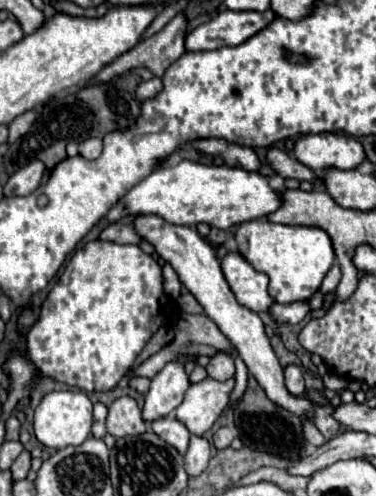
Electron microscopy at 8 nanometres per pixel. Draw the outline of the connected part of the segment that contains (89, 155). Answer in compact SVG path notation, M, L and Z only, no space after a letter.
M85 139L83 143L79 143L79 153L85 159L97 159L101 155L101 149L103 149L101 139Z

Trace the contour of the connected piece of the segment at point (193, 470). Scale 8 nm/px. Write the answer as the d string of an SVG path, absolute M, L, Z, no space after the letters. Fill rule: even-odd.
M193 435L189 451L185 455L185 471L189 477L199 477L209 463L209 443L203 437Z

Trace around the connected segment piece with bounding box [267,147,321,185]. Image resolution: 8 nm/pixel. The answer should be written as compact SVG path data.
M271 147L271 149L267 151L267 163L269 163L283 179L293 177L293 179L299 179L299 181L307 179L307 181L311 181L313 185L319 185L319 183L321 183L321 179L319 179L309 167L305 167L305 165L299 163L295 157L287 155L285 151L281 151L281 149L277 149L277 147Z

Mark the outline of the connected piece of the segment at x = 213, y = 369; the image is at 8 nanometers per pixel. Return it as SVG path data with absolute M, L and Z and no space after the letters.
M217 353L215 357L211 357L209 365L207 365L207 373L211 379L215 381L227 381L233 379L235 375L235 363L233 357L227 353Z

